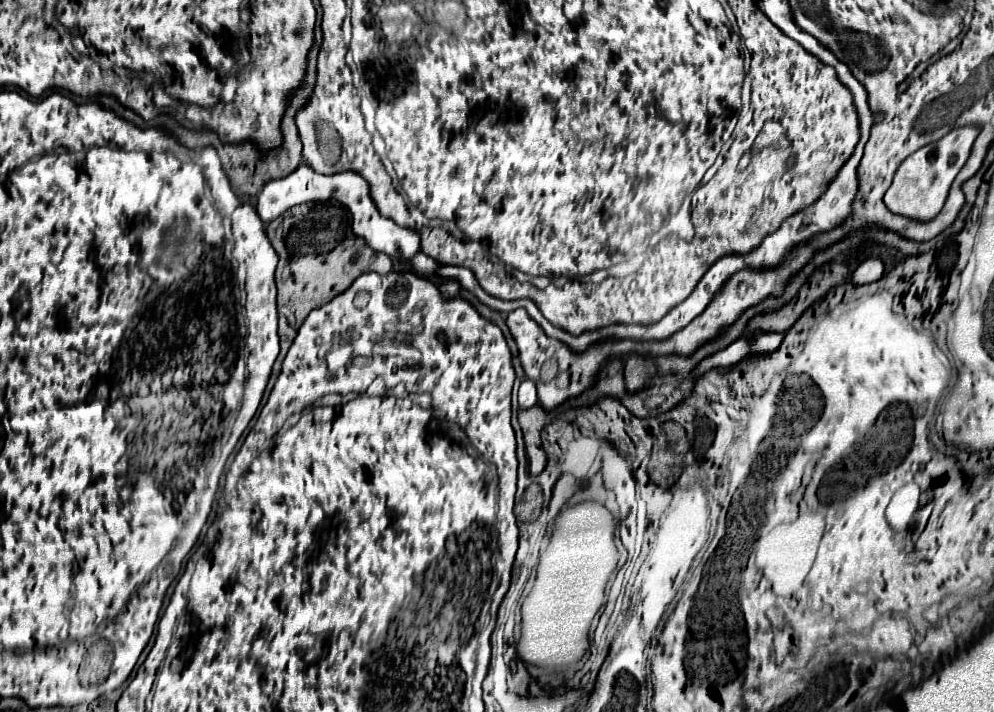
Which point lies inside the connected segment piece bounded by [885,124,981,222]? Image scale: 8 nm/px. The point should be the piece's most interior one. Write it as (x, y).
(922, 182)

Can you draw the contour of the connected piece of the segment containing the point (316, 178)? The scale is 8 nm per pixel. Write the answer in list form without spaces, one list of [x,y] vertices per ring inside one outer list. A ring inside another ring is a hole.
[[[301,164],[287,178],[273,180],[263,188],[257,198],[257,214],[263,222],[271,222],[289,208],[305,204],[307,194],[323,194],[323,174],[317,174],[307,164]]]

